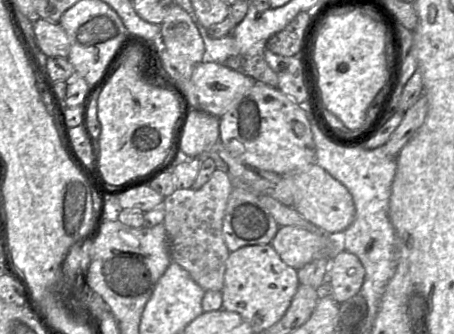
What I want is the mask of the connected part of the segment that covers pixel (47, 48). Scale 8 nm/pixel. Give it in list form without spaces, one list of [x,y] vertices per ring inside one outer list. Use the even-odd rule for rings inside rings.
[[[39,18],[33,24],[33,31],[43,54],[47,57],[68,58],[70,42],[59,23],[51,23]]]

